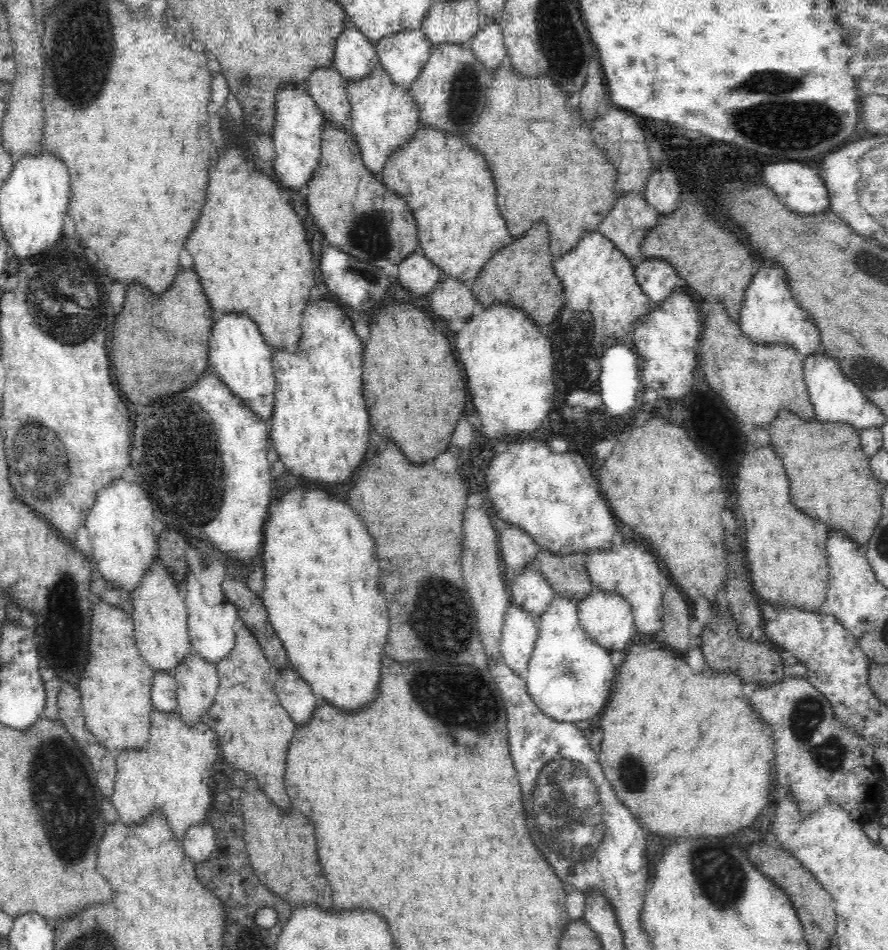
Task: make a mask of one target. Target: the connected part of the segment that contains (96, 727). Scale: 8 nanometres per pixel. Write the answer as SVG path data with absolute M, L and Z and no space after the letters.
M96 602L91 609L94 616L91 620L89 658L77 684L86 728L104 746L104 750L114 755L120 750L142 750L147 745L151 729L152 669L140 656L132 616L104 602Z

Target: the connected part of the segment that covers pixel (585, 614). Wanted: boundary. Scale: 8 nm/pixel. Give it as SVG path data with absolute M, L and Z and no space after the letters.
M593 589L586 598L578 602L576 615L578 615L580 627L586 631L588 637L596 642L596 645L608 650L608 654L622 652L635 635L631 604L624 601L624 597L620 593Z

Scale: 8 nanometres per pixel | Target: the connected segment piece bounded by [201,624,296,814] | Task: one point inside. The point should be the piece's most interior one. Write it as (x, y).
(253, 730)

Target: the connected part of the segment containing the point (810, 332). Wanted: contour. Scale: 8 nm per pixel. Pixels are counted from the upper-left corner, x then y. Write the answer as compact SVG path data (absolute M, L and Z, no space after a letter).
M776 264L774 266L762 266L754 280L750 282L748 290L745 290L743 305L741 306L741 317L739 327L753 343L783 344L783 346L794 346L802 358L808 358L812 350L818 350L820 346L820 332L818 328L806 318L806 312L798 308L796 300L792 298L788 284L786 284L786 274L780 270Z

